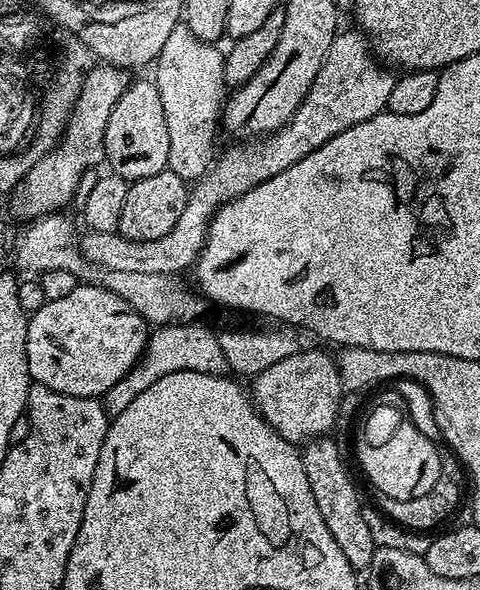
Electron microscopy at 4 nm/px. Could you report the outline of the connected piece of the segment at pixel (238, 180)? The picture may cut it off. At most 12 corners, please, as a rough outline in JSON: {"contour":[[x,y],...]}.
{"contour":[[336,34],[281,130],[231,145],[165,237],[88,230],[101,271],[182,276],[219,208],[384,114],[396,76]]}

